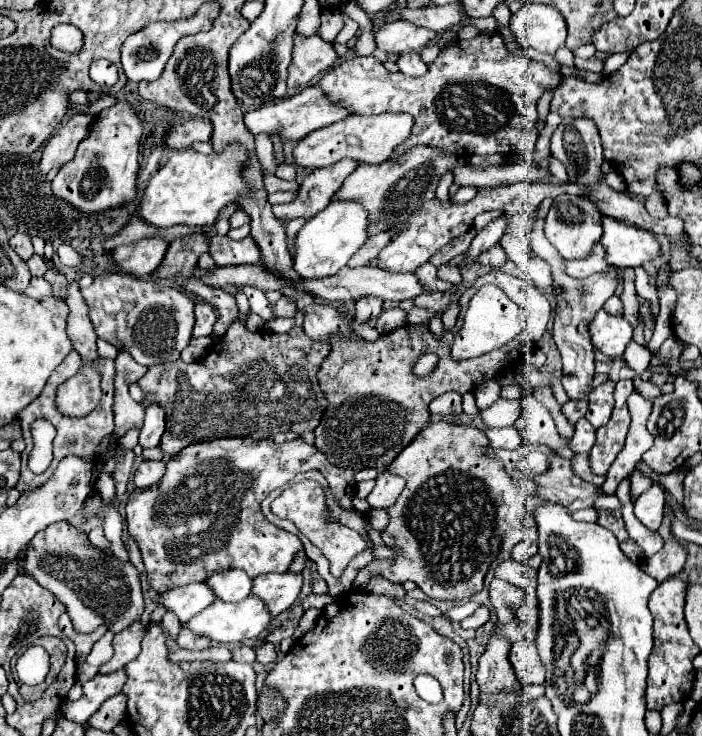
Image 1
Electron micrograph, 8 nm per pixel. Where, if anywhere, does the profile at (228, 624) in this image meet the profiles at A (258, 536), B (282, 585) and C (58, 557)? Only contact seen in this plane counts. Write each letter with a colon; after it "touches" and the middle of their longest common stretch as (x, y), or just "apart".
A: apart
B: touches (264, 604)
C: apart

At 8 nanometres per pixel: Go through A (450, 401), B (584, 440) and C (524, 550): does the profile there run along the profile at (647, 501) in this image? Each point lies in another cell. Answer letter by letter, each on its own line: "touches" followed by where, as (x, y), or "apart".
A: apart
B: apart
C: apart

